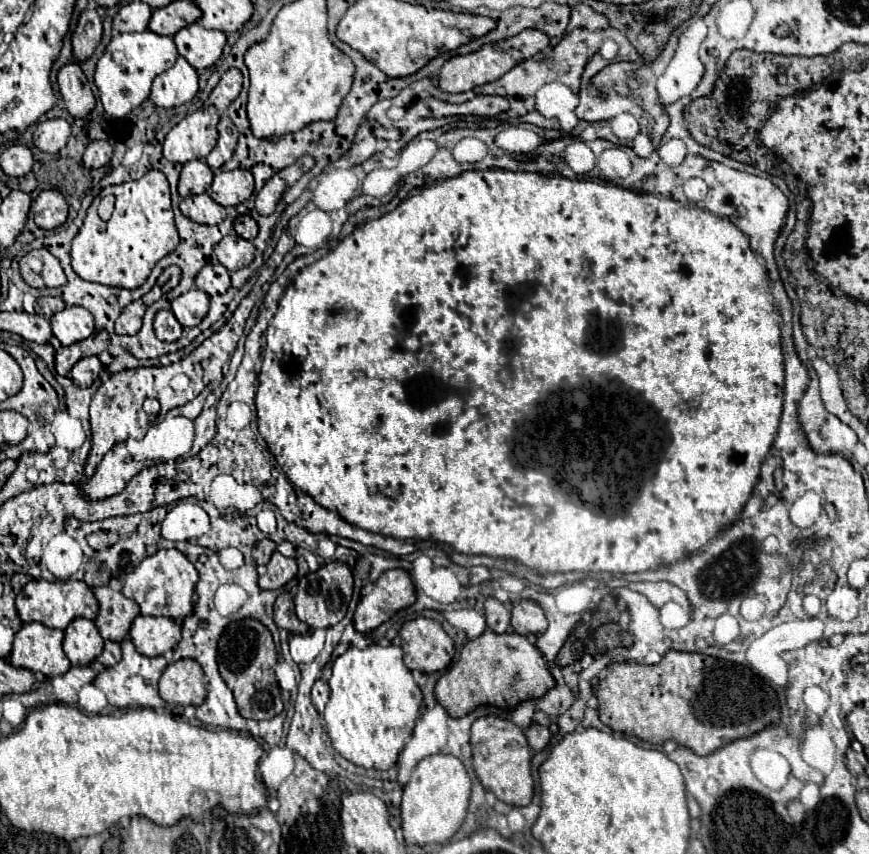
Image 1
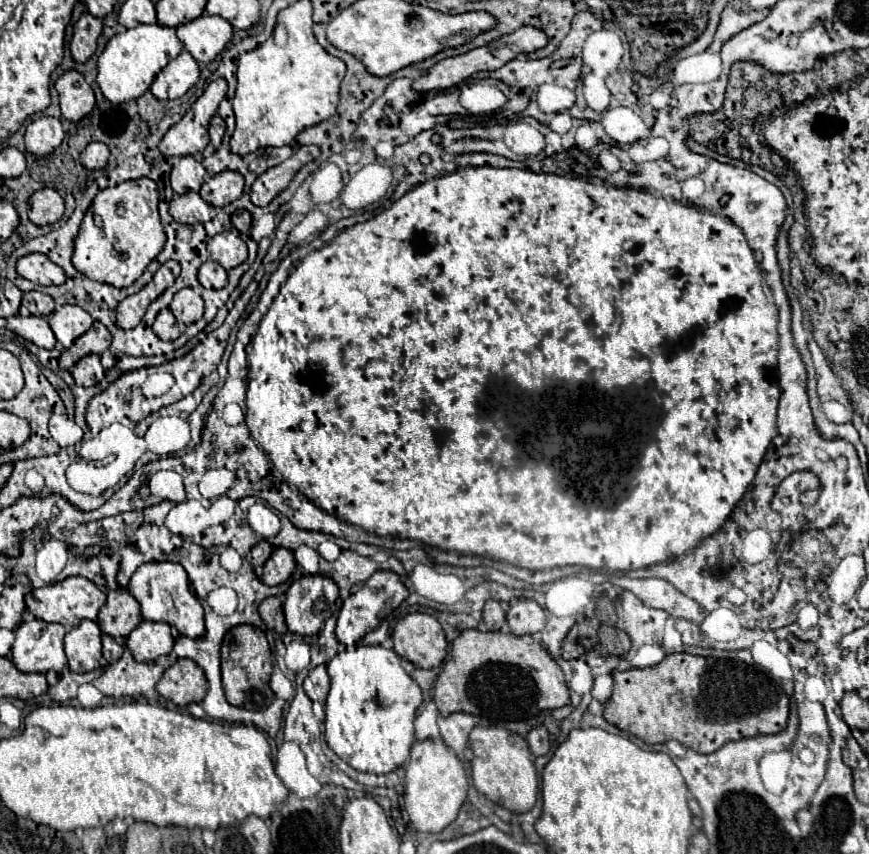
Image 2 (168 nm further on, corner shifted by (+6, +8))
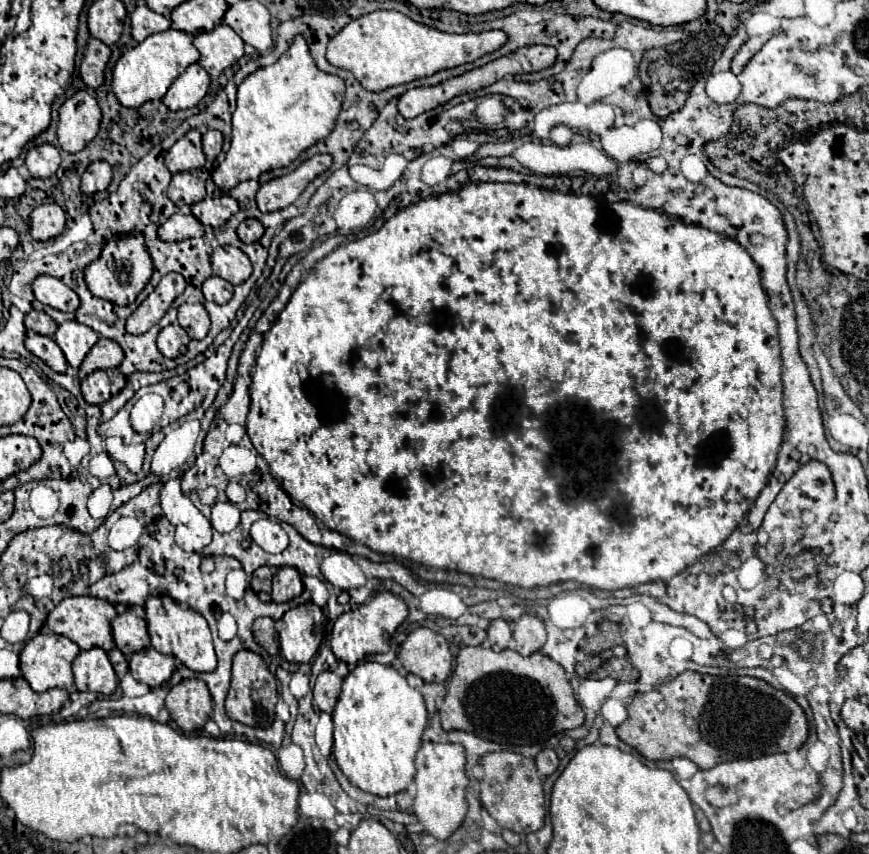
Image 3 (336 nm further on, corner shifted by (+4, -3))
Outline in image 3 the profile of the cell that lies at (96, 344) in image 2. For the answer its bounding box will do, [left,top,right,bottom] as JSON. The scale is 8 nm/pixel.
[79,338,123,380]

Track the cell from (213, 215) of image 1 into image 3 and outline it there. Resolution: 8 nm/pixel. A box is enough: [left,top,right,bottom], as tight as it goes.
[161,214,205,240]

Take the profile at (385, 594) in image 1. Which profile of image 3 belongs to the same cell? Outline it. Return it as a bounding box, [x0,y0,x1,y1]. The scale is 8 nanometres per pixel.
[331,590,407,666]

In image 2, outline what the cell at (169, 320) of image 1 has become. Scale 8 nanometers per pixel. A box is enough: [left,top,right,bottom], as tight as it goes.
[153,309,181,341]

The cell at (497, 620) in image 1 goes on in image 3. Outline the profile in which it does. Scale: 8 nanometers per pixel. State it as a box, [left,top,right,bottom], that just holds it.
[487,618,511,652]

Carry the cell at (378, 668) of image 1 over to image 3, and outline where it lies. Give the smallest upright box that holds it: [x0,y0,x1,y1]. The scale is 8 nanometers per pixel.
[332,662,427,796]

